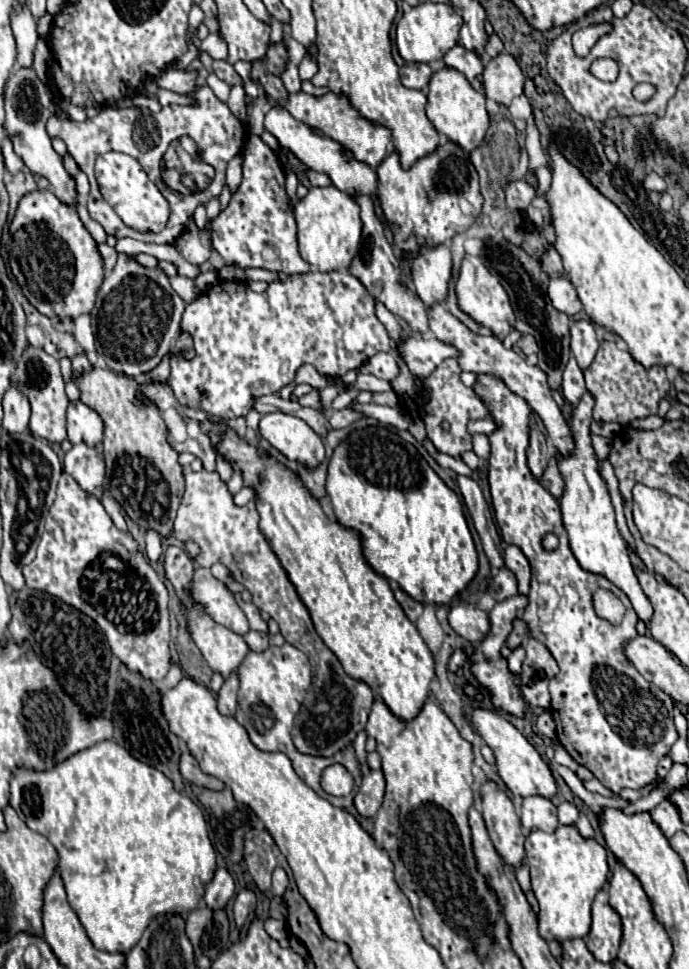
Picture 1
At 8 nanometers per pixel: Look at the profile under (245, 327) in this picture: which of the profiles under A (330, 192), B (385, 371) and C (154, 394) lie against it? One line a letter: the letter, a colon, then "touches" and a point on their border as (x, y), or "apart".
A: touches (330, 271)
B: touches (373, 356)
C: touches (174, 395)

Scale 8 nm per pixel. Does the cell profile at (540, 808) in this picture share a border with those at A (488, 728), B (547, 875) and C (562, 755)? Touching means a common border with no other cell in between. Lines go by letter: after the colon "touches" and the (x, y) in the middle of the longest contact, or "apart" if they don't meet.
A: touches (537, 795)
B: touches (545, 830)
C: apart

